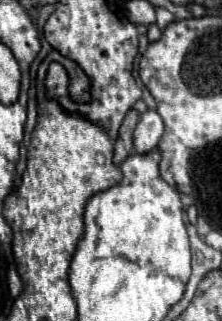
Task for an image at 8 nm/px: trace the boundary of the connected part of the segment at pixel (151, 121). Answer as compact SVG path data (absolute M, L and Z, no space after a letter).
M146 110L134 130L134 148L144 154L158 146L164 132L164 120L156 110Z

